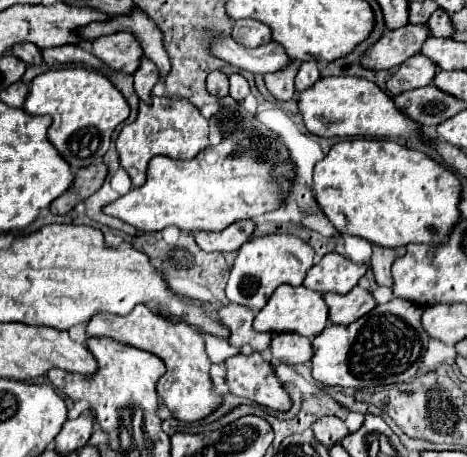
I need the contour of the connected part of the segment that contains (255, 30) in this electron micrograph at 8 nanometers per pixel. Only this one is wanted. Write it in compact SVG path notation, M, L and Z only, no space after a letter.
M236 20L232 26L232 36L238 44L246 48L258 48L270 42L270 28L258 20Z

